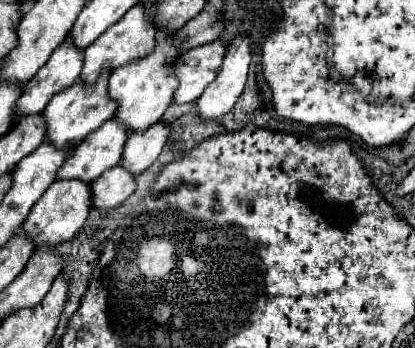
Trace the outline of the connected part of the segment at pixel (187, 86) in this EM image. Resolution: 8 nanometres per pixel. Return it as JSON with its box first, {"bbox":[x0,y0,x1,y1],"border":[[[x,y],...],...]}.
{"bbox":[172,41,226,103],"border":[[[222,41],[206,43],[184,53],[174,65],[178,89],[174,91],[172,103],[192,103],[196,101],[208,83],[216,77],[216,71],[226,55]]]}

